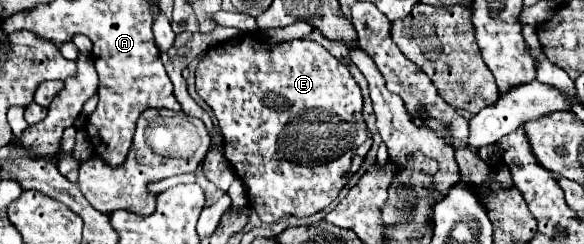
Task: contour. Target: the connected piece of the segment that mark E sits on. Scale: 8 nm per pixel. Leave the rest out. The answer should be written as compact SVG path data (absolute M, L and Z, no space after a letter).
M242 33L230 41L224 41L216 47L212 47L198 63L196 67L196 93L204 99L204 103L214 111L220 131L224 135L224 157L230 161L232 169L236 171L236 177L244 183L248 203L250 207L258 213L258 217L264 223L276 223L284 215L294 215L294 217L310 217L322 209L326 209L340 193L340 189L346 187L344 177L352 175L354 171L360 169L364 157L370 151L372 137L370 131L364 123L362 117L362 95L360 87L354 81L354 77L348 73L346 65L342 65L338 59L334 59L322 45L310 41L310 39L294 39L294 41L284 41L284 43L266 43L260 39L260 33Z

